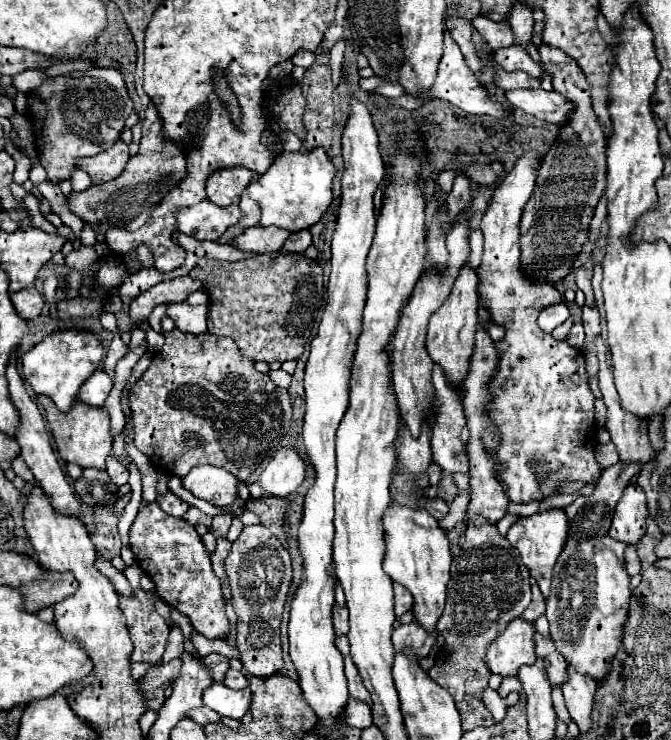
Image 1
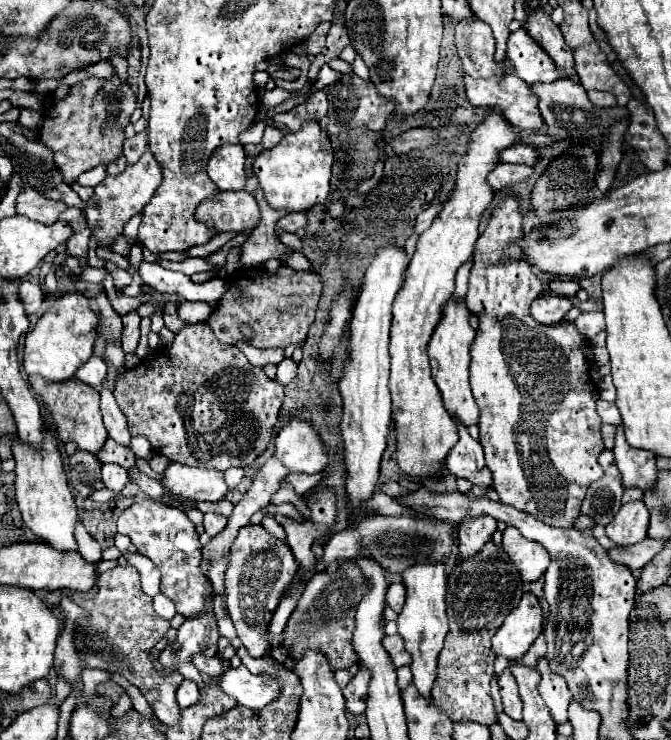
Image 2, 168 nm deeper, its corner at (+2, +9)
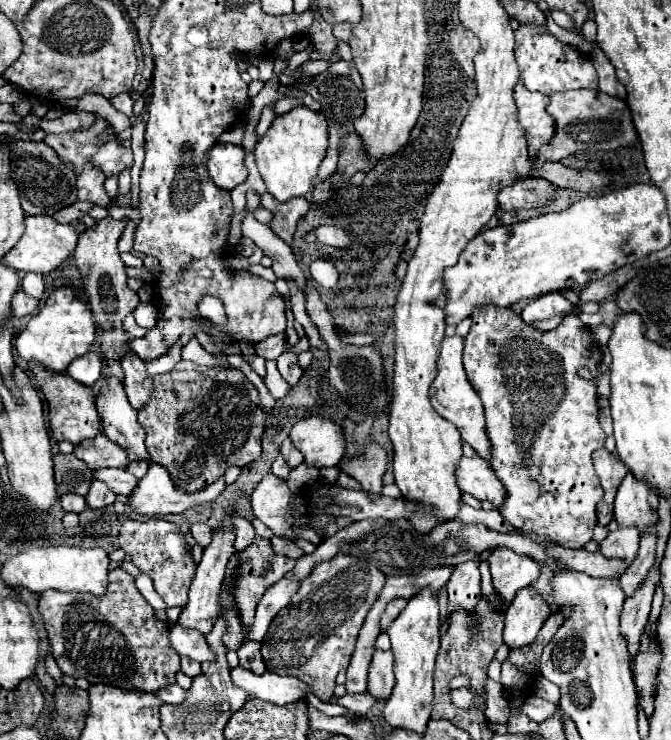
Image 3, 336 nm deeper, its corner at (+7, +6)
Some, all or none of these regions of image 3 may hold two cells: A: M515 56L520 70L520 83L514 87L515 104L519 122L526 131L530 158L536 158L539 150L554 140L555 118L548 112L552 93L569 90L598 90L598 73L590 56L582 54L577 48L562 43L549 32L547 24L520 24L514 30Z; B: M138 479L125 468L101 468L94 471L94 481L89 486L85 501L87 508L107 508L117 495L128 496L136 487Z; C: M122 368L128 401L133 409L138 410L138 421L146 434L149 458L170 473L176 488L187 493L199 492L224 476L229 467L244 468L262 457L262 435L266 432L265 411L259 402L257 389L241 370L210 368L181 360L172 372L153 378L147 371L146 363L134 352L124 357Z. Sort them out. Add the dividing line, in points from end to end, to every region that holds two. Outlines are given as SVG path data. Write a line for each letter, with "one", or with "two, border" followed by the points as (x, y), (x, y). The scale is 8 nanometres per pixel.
A: two, border (520, 82), (531, 90), (542, 92), (549, 96)
B: two, border (94, 480), (101, 480), (116, 495)
C: two, border (153, 378), (151, 381), (152, 391), (148, 399), (137, 409)

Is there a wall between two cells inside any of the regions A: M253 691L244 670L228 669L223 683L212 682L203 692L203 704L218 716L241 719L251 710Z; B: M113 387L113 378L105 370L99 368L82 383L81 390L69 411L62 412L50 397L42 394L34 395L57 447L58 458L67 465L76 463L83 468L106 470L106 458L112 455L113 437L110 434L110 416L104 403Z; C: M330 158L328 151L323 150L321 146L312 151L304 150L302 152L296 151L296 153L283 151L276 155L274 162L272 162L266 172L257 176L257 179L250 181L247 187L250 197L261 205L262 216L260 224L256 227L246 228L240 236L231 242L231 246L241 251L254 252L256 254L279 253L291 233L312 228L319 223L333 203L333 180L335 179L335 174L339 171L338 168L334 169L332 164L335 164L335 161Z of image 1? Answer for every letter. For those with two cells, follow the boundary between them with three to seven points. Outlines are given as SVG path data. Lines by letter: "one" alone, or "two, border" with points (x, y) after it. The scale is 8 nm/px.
A: two, border (223, 684), (234, 689), (248, 686)
B: two, border (77, 400), (79, 399), (91, 406), (102, 406)
C: two, border (258, 224), (274, 225), (291, 232)

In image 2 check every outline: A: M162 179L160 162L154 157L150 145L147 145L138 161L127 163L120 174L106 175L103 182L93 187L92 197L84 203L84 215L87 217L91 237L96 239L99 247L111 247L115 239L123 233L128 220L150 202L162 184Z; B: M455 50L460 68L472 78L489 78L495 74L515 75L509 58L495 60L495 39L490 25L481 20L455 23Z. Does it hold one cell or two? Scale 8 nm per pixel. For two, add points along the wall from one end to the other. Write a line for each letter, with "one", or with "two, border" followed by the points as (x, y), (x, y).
A: one
B: one

